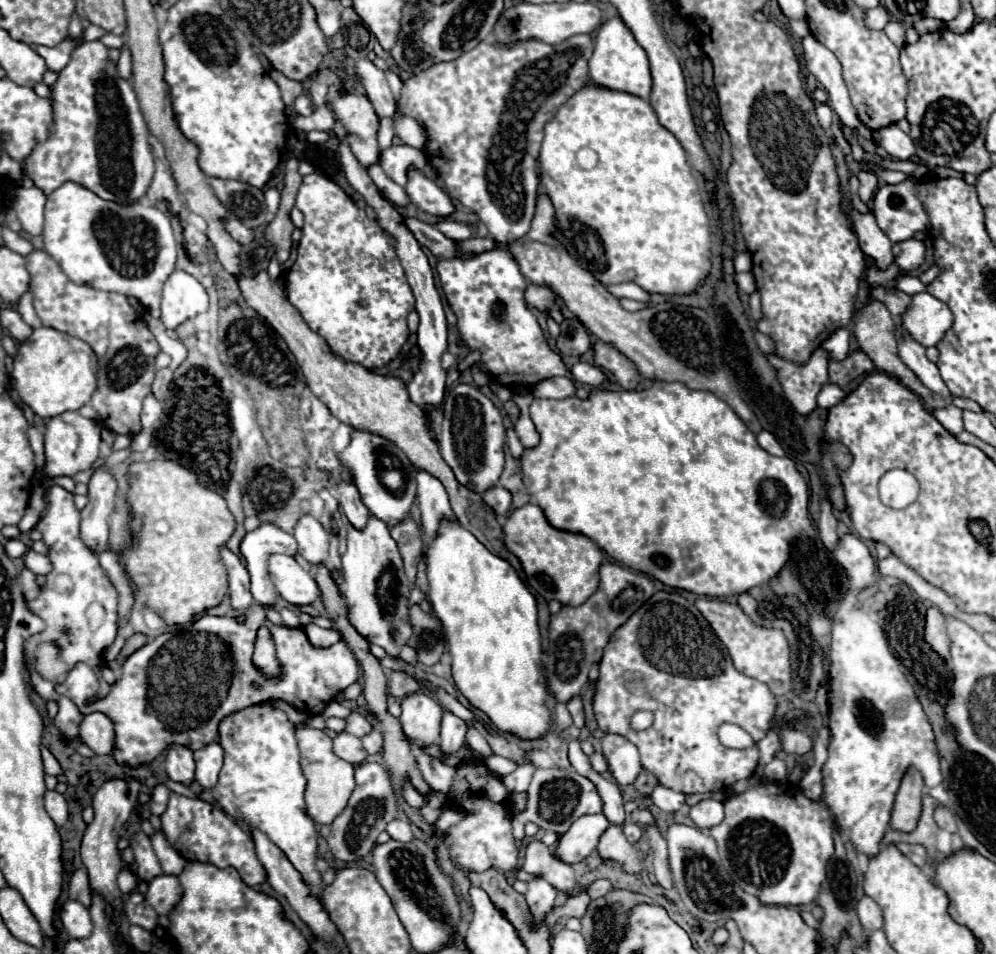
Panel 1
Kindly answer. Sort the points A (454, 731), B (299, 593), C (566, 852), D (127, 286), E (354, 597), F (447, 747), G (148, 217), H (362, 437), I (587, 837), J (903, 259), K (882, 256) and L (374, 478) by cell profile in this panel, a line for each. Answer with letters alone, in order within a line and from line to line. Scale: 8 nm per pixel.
A F
B
C I
D G
E
H L
J
K

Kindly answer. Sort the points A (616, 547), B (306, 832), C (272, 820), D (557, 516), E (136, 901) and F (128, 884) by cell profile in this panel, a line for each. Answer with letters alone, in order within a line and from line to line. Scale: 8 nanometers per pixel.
A D
B C
E
F

